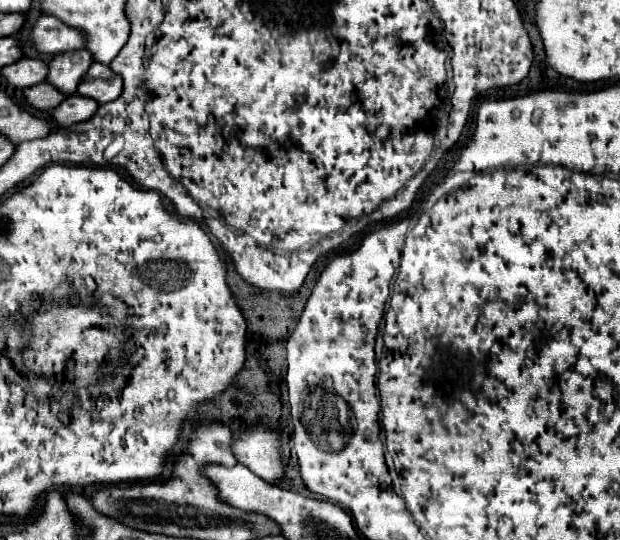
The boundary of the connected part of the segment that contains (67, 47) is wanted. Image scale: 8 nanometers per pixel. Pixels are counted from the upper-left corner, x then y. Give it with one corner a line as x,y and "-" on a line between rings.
40,16
32,28
32,40
40,54
62,54
84,46
84,34
80,28
68,28
68,24
54,16

